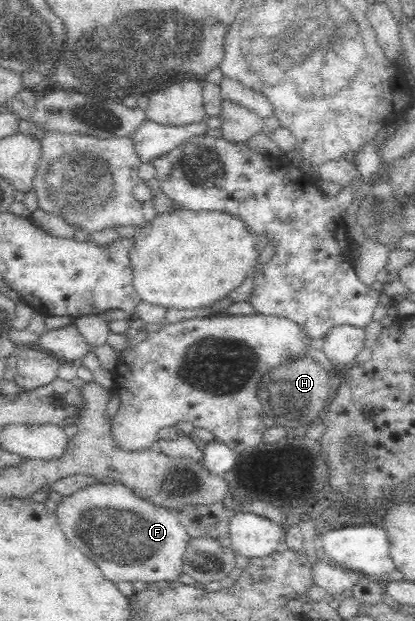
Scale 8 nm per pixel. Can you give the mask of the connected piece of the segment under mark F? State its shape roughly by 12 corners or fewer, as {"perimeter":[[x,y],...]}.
{"perimeter":[[122,483],[63,497],[65,536],[110,581],[171,582],[191,540]]}

